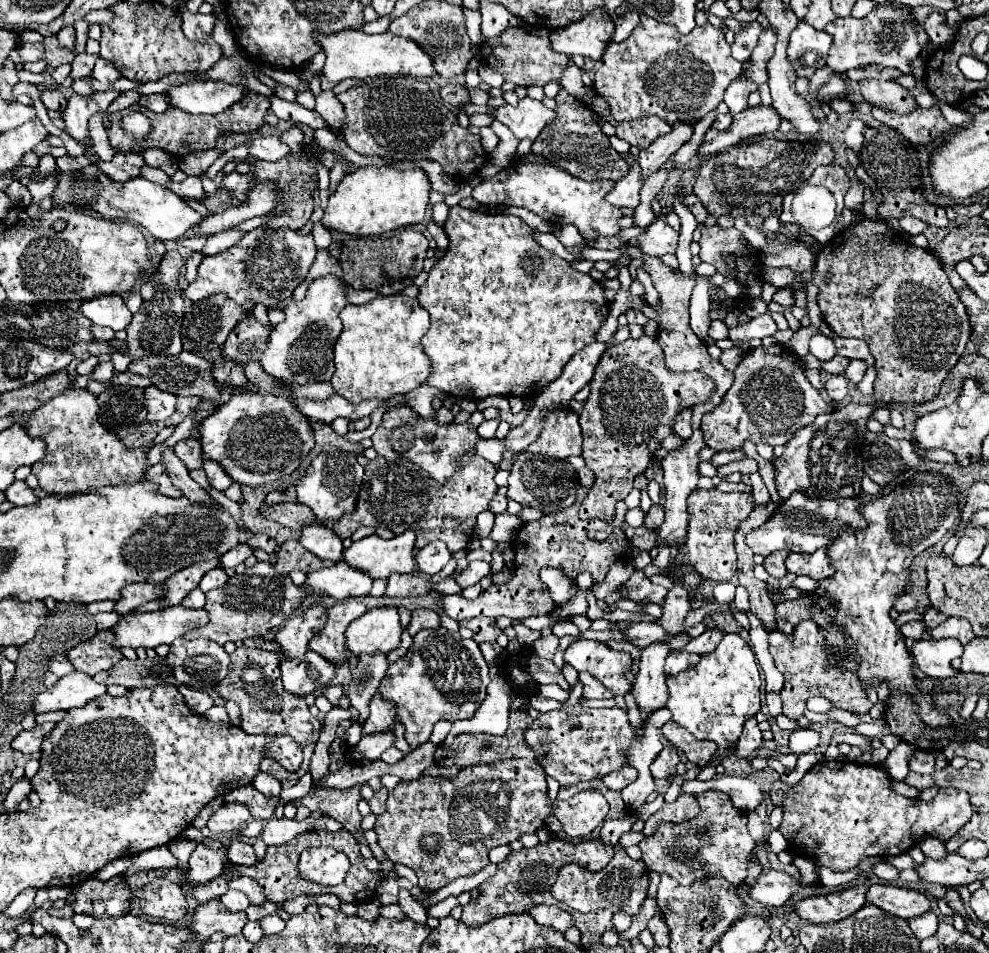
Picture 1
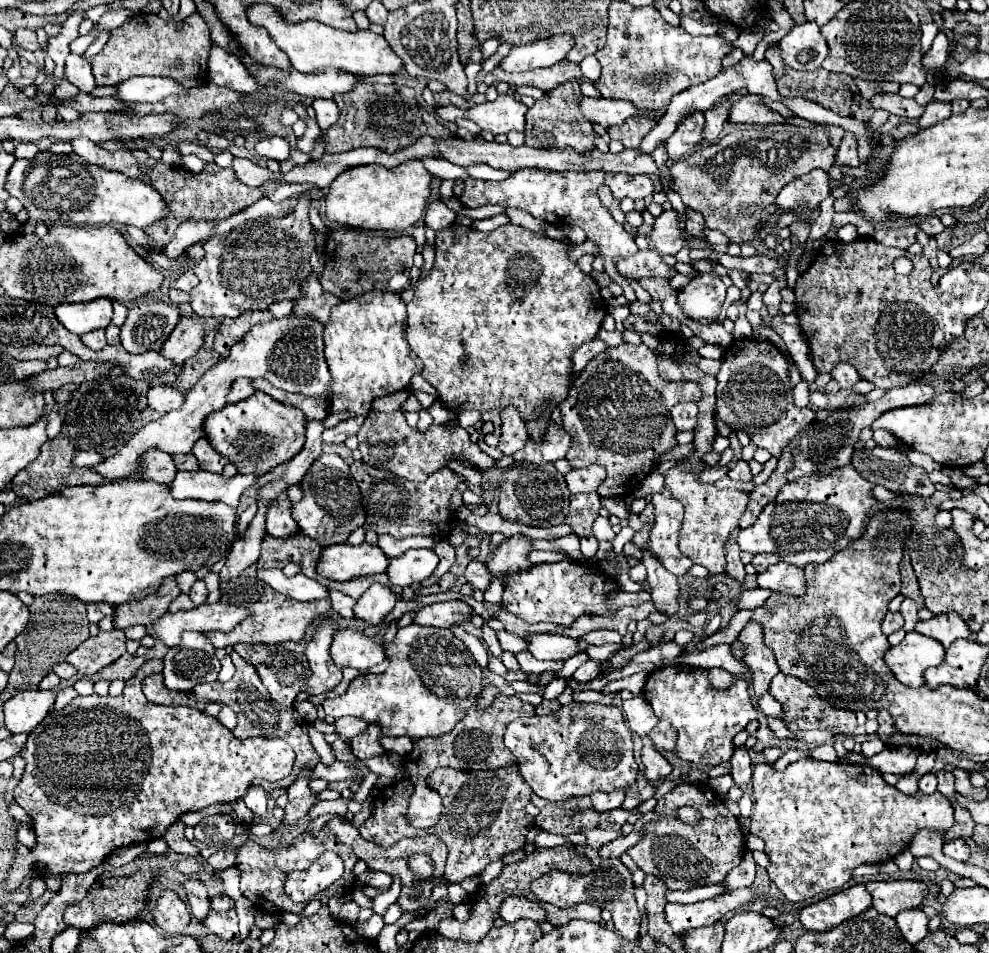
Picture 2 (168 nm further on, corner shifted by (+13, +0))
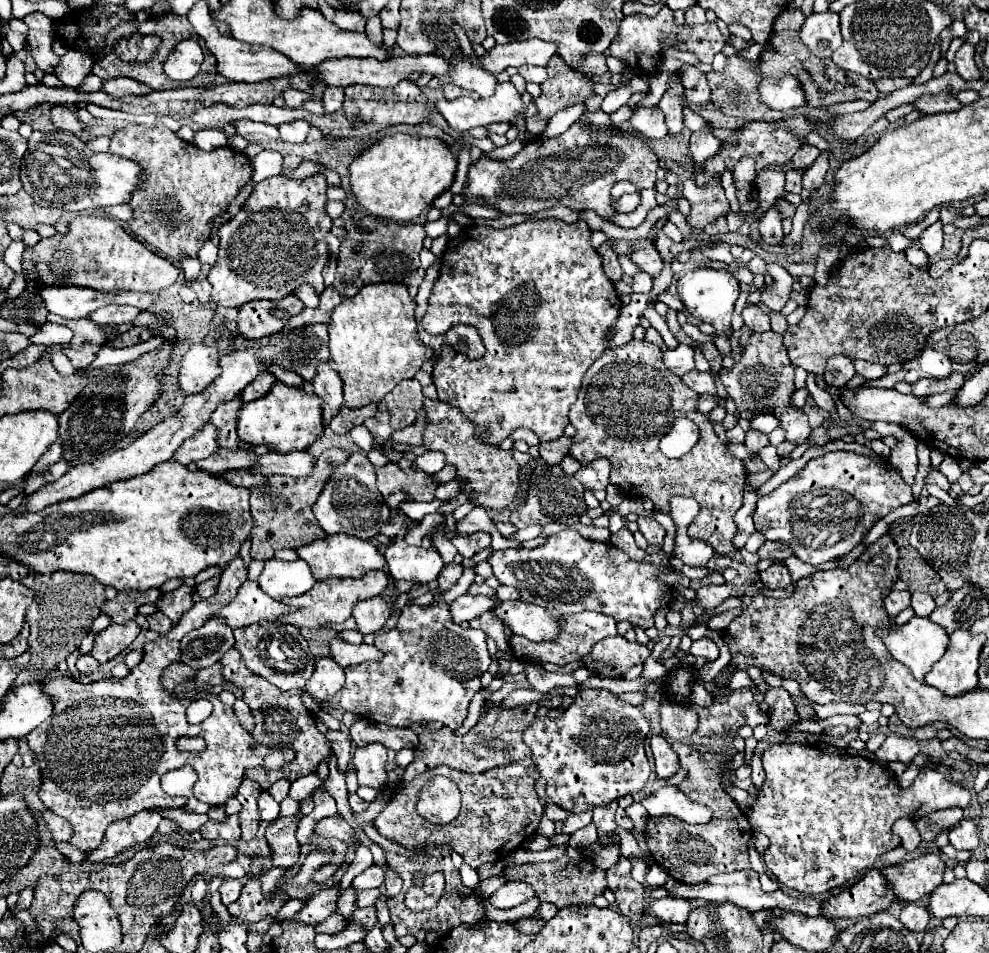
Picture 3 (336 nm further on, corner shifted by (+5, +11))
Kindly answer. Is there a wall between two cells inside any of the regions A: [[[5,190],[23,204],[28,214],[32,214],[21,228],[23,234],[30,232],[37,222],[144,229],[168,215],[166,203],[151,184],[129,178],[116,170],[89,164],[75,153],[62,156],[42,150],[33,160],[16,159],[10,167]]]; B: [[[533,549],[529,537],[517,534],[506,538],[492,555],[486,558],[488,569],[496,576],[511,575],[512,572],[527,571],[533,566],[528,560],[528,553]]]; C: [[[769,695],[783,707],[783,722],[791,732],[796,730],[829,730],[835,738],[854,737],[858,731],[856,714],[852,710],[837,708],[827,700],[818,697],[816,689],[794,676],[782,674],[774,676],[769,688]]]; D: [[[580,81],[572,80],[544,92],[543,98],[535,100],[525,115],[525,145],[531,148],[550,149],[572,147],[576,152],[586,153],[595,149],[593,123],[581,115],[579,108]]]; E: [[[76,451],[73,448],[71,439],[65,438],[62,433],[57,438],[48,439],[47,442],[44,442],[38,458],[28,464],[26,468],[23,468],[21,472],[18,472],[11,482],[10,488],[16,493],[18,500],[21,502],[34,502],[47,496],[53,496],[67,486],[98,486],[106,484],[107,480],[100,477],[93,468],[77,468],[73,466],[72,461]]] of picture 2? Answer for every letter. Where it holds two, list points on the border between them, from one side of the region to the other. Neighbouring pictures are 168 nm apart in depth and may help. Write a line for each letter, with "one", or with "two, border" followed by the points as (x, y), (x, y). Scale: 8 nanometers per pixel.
A: one
B: one
C: one
D: one
E: one

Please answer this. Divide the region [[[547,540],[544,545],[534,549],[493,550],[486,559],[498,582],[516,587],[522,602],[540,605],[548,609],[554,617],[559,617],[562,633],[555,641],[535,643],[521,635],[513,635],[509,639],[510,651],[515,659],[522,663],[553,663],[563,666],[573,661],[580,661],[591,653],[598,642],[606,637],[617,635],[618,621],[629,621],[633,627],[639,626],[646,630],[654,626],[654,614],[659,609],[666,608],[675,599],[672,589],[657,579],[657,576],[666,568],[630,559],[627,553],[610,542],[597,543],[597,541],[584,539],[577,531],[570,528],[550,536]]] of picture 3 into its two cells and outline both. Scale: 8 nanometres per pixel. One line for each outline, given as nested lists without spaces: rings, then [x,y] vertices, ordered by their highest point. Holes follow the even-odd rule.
[[[570,528],[550,536],[547,540],[544,545],[534,549],[493,550],[486,561],[500,584],[516,587],[522,602],[540,605],[548,609],[554,617],[561,618],[579,615],[584,611],[595,611],[604,613],[617,622],[629,621],[633,627],[639,626],[646,630],[654,626],[654,614],[659,609],[666,608],[675,599],[672,589],[657,579],[657,576],[666,568],[630,559],[627,553],[610,542],[597,543],[597,541],[584,539],[577,531]]]
[[[584,611],[579,615],[561,617],[559,620],[562,626],[562,633],[555,641],[535,643],[535,641],[529,641],[529,639],[525,639],[521,635],[513,635],[509,639],[509,645],[515,659],[522,661],[522,663],[568,665],[568,663],[573,661],[584,659],[591,653],[596,644],[606,637],[617,635],[617,621],[608,615],[604,615],[604,613]]]

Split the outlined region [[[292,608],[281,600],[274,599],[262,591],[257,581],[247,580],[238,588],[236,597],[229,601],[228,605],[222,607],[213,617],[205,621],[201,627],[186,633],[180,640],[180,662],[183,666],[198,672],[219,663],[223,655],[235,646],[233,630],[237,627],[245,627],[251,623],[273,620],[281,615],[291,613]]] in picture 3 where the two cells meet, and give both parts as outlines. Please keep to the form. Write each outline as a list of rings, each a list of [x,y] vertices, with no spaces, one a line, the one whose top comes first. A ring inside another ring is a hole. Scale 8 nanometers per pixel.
[[[247,580],[238,588],[236,597],[219,612],[213,613],[213,617],[221,617],[221,620],[225,620],[225,625],[234,630],[251,623],[273,620],[292,610],[281,600],[264,593],[257,581]]]
[[[211,617],[180,640],[180,662],[198,672],[219,663],[233,646],[233,629],[221,617]]]

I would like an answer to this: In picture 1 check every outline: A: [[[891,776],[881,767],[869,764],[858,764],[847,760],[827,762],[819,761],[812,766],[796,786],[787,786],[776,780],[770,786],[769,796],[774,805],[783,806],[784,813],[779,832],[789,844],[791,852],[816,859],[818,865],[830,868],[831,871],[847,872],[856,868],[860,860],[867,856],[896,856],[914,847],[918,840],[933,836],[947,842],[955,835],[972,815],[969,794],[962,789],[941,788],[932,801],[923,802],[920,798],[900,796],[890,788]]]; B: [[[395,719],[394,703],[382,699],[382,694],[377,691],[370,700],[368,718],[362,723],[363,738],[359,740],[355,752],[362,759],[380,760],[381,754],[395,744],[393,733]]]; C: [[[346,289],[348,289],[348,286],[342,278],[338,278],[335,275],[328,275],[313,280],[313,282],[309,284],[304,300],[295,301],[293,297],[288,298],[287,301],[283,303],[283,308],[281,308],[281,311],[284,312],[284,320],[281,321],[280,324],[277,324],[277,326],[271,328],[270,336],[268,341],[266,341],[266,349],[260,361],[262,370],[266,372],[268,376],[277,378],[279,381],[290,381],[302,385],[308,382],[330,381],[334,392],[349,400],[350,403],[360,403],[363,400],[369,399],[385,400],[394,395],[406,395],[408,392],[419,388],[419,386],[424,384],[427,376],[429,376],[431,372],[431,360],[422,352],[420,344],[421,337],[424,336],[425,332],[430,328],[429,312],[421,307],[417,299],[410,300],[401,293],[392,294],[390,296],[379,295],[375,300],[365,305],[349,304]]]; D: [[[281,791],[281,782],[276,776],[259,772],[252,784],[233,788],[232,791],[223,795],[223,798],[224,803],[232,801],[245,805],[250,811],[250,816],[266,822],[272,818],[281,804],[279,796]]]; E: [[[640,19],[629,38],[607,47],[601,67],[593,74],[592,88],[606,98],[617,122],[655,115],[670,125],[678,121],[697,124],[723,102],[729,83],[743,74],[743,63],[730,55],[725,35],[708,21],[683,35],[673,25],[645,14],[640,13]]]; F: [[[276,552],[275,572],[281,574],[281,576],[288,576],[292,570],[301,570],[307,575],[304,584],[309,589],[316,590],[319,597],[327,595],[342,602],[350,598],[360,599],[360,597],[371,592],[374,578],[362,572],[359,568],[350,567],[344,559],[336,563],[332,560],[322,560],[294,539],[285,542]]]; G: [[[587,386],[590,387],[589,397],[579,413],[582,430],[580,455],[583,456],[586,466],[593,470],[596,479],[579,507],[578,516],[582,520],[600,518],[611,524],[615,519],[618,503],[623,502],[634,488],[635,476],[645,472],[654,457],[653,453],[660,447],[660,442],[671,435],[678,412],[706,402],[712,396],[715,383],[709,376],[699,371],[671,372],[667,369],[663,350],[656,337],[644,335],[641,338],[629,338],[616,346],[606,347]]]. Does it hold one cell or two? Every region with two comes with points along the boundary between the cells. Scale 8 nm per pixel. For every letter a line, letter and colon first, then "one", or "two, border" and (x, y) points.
A: one
B: two, border (392, 731), (384, 730), (363, 734)
C: two, border (347, 302), (338, 314), (341, 331), (333, 346), (334, 369), (330, 380)
D: two, border (251, 785), (265, 795), (278, 796)
E: one
F: two, border (335, 564), (321, 567), (306, 574)
G: one

